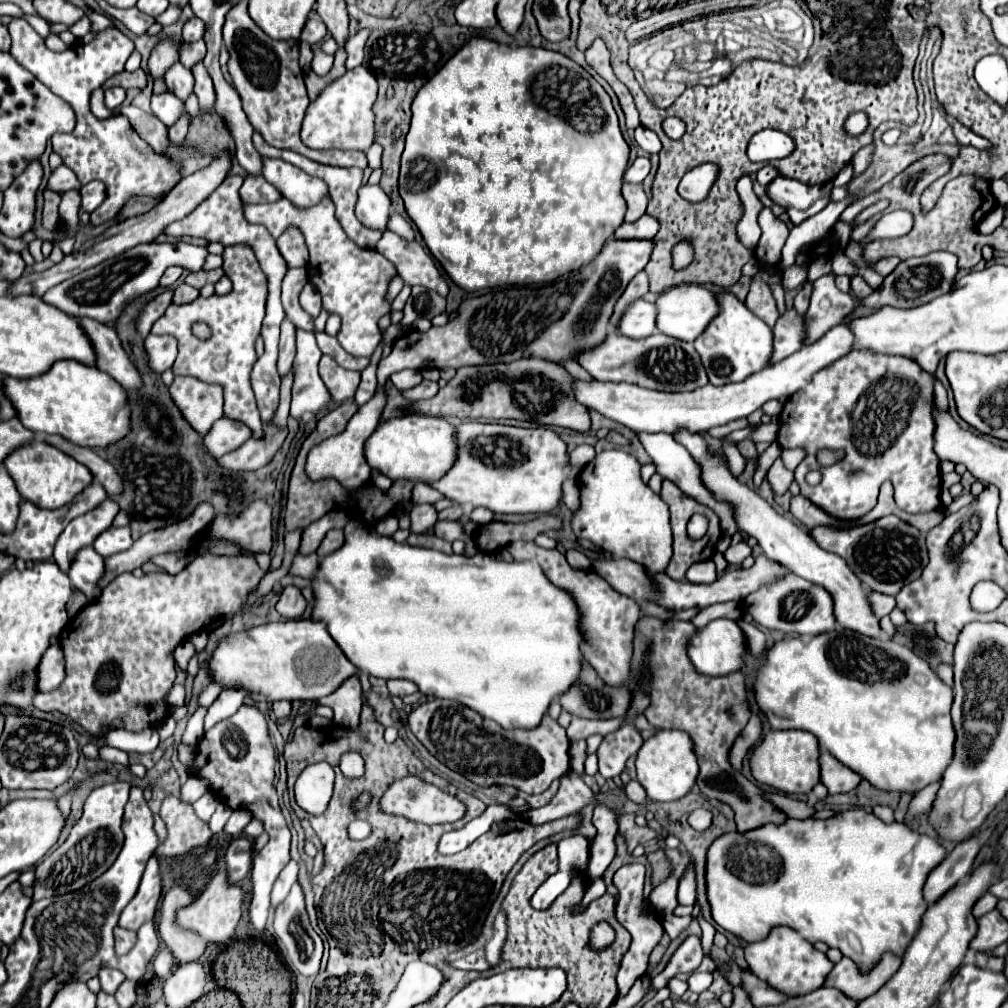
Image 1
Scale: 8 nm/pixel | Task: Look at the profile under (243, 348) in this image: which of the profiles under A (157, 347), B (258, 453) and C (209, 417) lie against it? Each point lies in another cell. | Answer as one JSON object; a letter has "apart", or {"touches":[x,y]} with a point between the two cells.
{"A":{"touches":[172,338]},"B":{"touches":[261,436]},"C":{"touches":[212,383]}}

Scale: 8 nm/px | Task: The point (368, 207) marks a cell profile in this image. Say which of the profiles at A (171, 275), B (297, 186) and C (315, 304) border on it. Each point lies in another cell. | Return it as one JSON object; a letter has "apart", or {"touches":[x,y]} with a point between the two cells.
{"A":"apart","B":"apart","C":"apart"}

